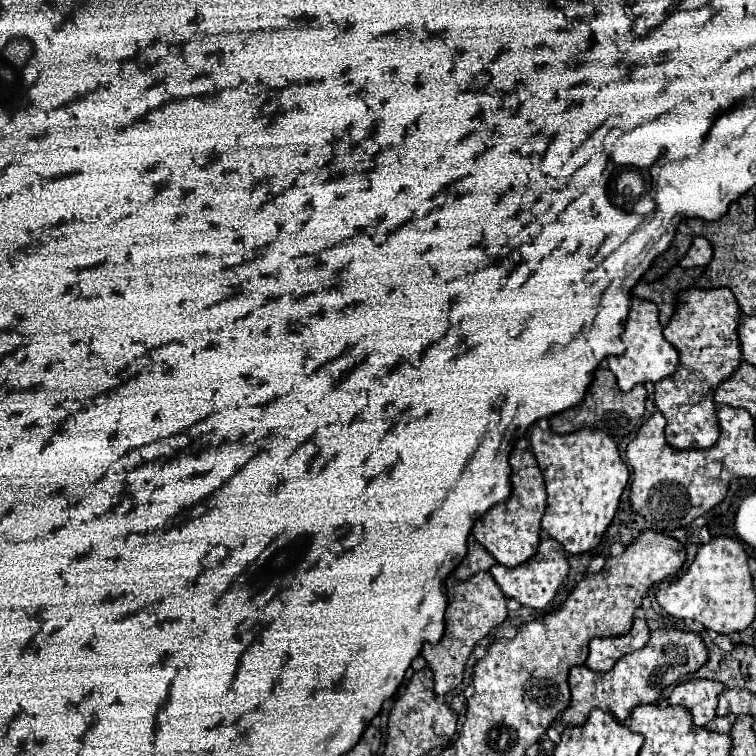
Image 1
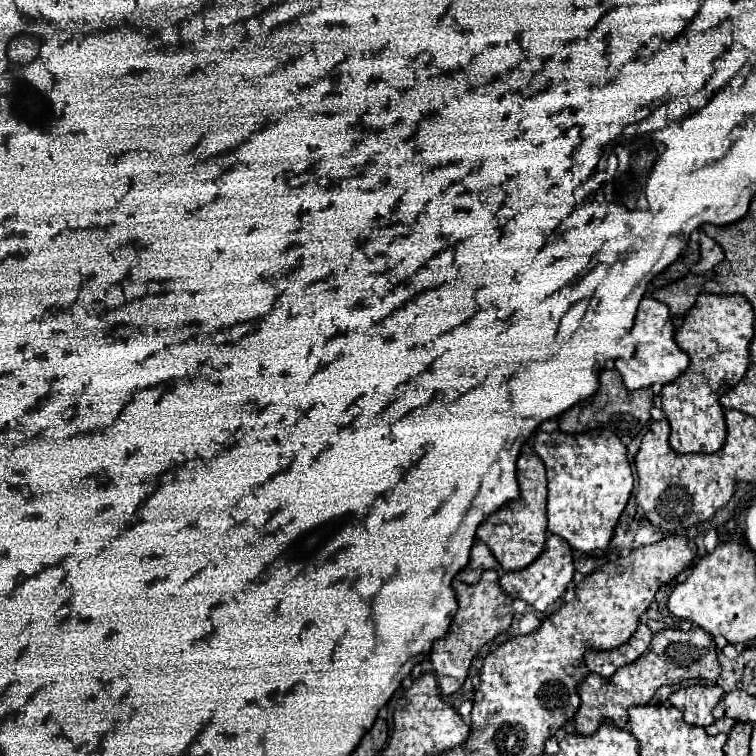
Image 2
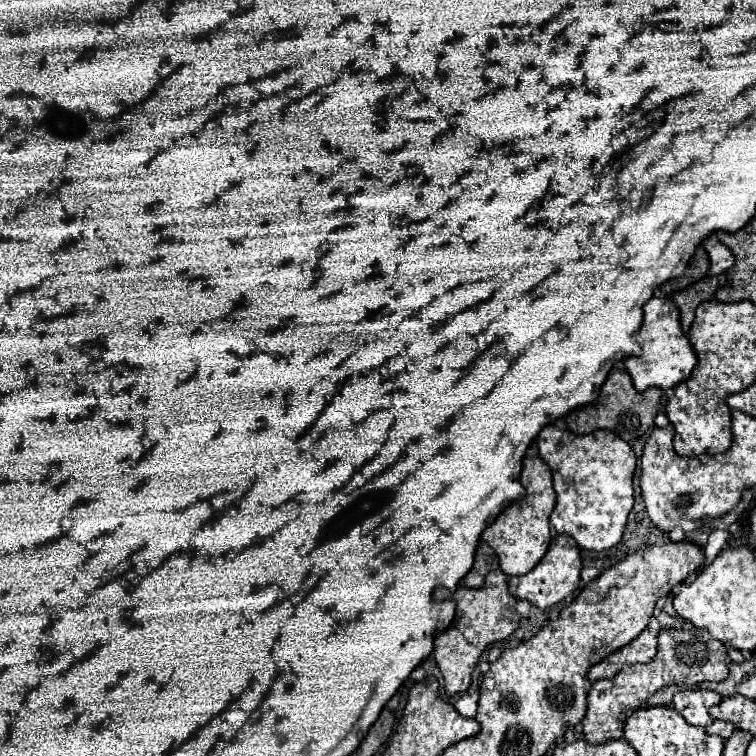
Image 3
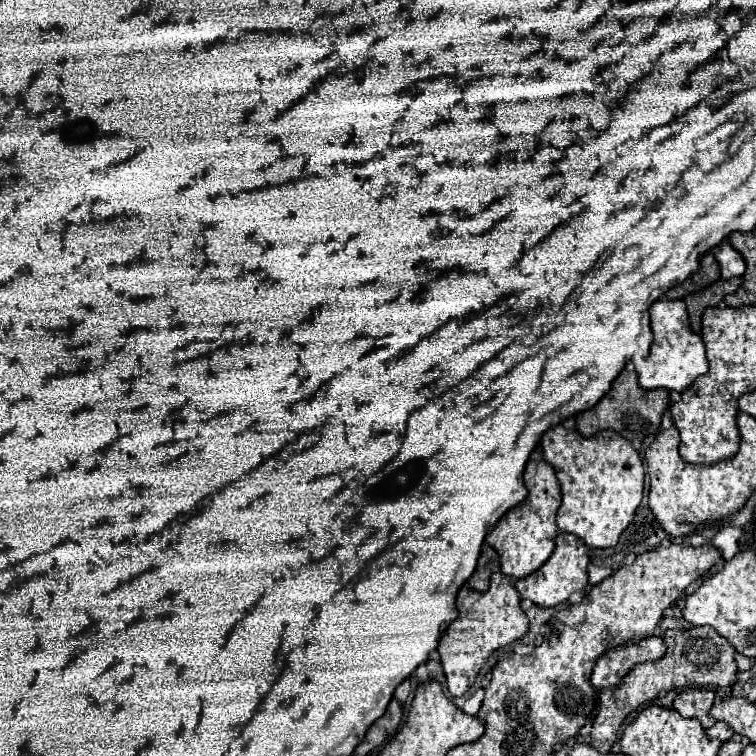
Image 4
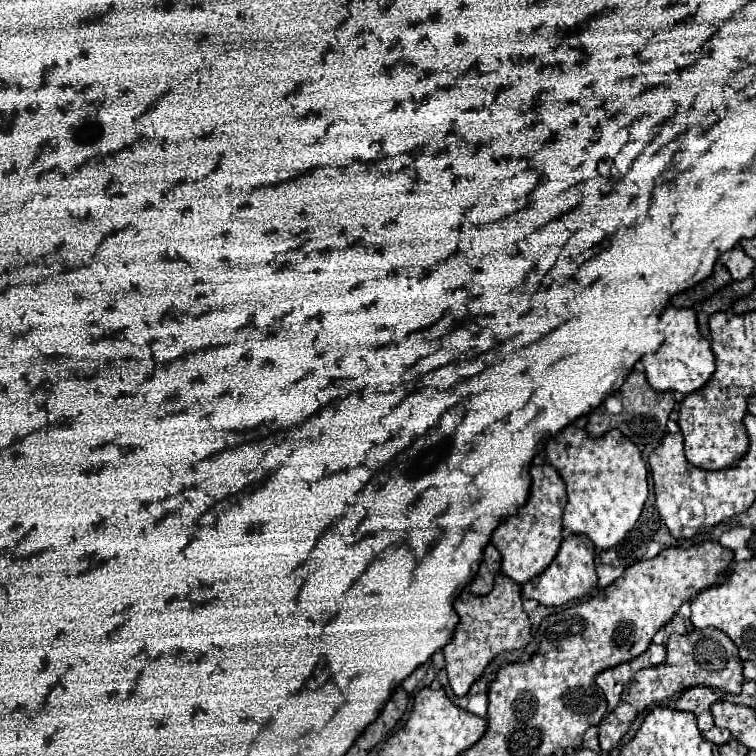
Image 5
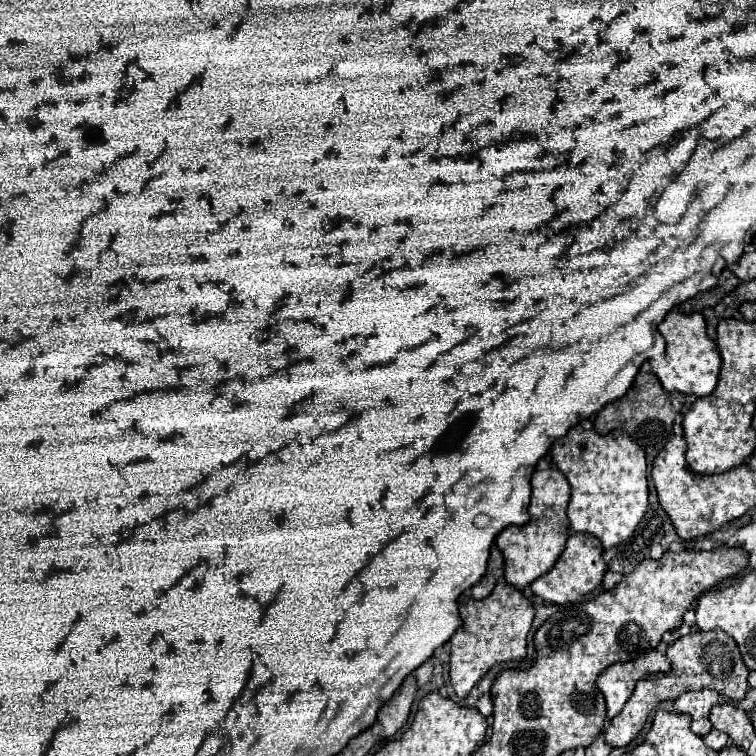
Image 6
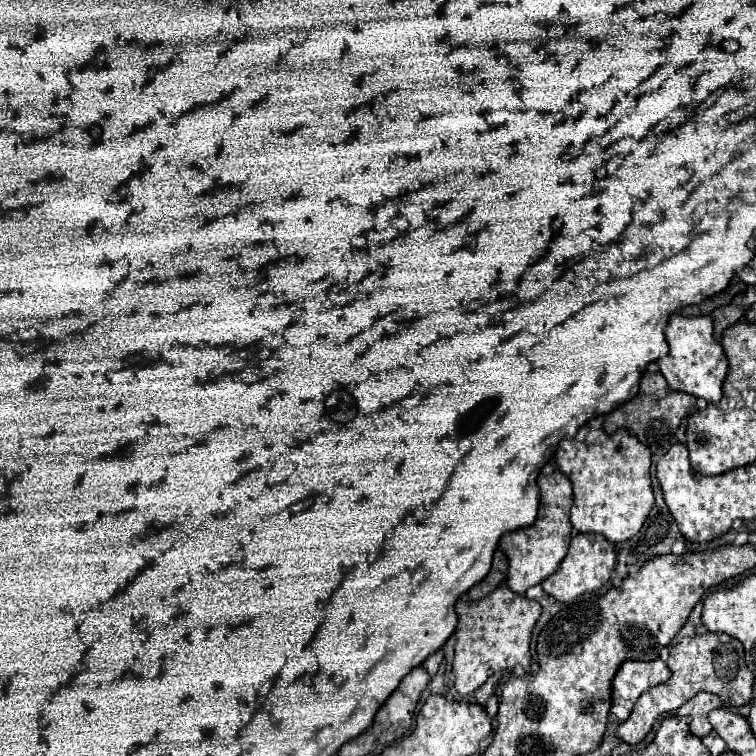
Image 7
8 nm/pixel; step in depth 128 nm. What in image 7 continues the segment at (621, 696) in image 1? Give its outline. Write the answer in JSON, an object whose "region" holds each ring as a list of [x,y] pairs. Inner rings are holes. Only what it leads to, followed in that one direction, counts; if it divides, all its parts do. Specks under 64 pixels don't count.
{"region":[[[706,632],[700,636],[692,636],[692,638],[682,638],[678,644],[670,646],[670,656],[668,656],[666,664],[672,670],[670,680],[666,684],[652,686],[648,692],[644,692],[638,698],[628,720],[620,722],[616,728],[618,740],[622,740],[626,744],[642,742],[660,714],[680,708],[684,702],[688,702],[700,690],[718,694],[720,700],[728,706],[744,706],[752,700],[754,676],[744,662],[744,648],[742,648],[740,640],[736,640],[728,634]]]}

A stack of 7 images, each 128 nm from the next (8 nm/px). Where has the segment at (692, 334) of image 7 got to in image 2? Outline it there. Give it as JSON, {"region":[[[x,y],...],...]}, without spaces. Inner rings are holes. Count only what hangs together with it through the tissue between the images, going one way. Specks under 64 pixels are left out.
{"region":[[[654,298],[640,300],[632,336],[636,342],[636,350],[634,350],[634,356],[626,362],[624,372],[620,372],[624,386],[628,390],[636,390],[652,384],[668,384],[686,370],[688,356],[674,342],[674,326],[670,322],[670,312],[664,302],[658,302]]]}

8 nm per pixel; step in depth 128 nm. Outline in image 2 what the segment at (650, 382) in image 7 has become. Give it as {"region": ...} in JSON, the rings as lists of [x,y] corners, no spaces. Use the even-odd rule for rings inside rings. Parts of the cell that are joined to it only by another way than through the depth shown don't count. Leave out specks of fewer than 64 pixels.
{"region":[[[602,370],[600,374],[600,388],[584,402],[578,402],[570,410],[566,410],[558,418],[558,426],[566,434],[580,434],[588,432],[592,428],[608,428],[614,432],[624,444],[628,444],[650,420],[650,408],[652,408],[652,390],[650,388],[640,388],[640,390],[626,390],[622,384],[622,376],[618,370]]]}

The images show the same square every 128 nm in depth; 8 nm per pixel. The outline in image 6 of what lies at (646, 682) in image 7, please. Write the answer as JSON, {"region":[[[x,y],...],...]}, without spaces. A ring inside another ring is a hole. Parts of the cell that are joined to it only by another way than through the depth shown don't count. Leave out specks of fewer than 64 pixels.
{"region":[[[658,648],[650,650],[648,654],[630,660],[630,662],[618,662],[610,668],[606,668],[598,676],[598,688],[606,698],[606,710],[608,718],[614,718],[630,694],[634,692],[634,684],[652,672],[668,672],[670,660],[666,654],[662,654]]]}

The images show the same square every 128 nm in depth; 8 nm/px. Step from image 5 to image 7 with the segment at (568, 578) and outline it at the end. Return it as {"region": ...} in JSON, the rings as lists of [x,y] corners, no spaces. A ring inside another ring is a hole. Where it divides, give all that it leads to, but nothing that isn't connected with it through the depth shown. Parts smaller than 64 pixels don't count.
{"region":[[[576,534],[570,542],[566,558],[560,562],[558,570],[548,576],[540,586],[548,596],[554,596],[558,602],[572,602],[574,598],[594,592],[602,588],[616,564],[616,554],[614,554],[614,544],[610,544],[604,536],[600,534]]]}

